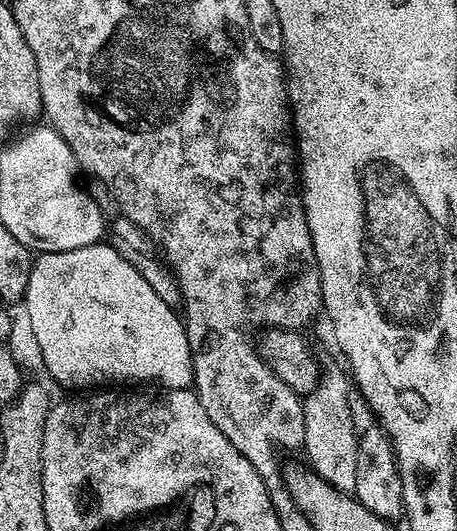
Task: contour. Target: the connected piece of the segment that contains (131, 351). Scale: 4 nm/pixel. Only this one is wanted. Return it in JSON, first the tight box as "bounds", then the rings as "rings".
{"bounds":[24,244,194,390],"rings":[[[107,244],[97,246],[85,246],[84,248],[72,248],[72,252],[52,252],[51,254],[38,254],[33,259],[30,275],[28,276],[28,288],[24,299],[26,306],[26,318],[30,321],[30,330],[34,333],[34,342],[42,353],[42,362],[46,370],[62,386],[82,386],[78,388],[98,388],[103,384],[142,384],[138,382],[155,382],[155,387],[164,390],[188,390],[194,381],[194,369],[190,359],[188,348],[188,336],[183,319],[154,291],[154,286],[129,262],[122,258],[118,250],[113,250]]]}

